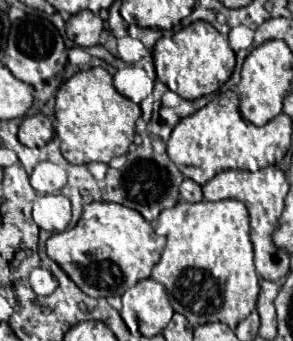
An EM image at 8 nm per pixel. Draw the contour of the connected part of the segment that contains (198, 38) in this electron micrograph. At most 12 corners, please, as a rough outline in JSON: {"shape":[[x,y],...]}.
{"shape":[[199,20],[159,38],[157,78],[185,100],[217,92],[235,52]]}

